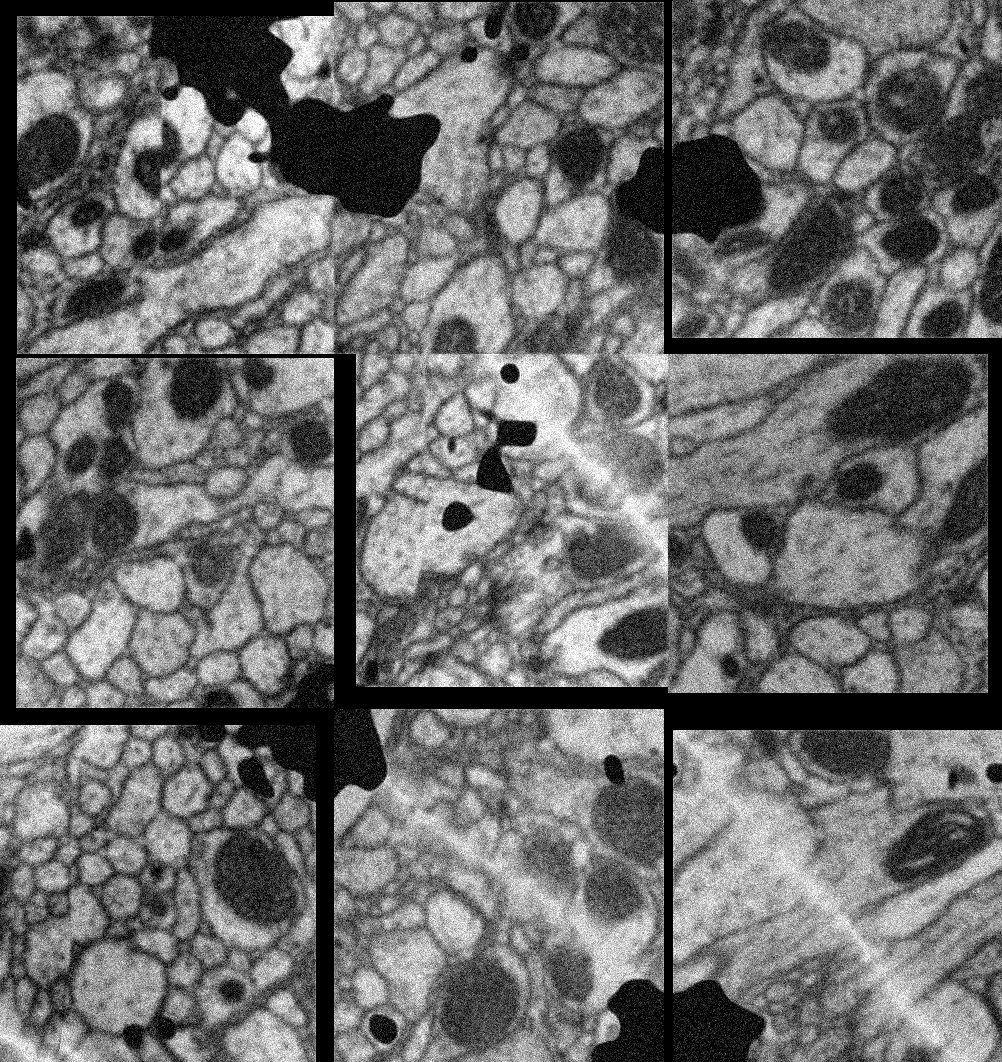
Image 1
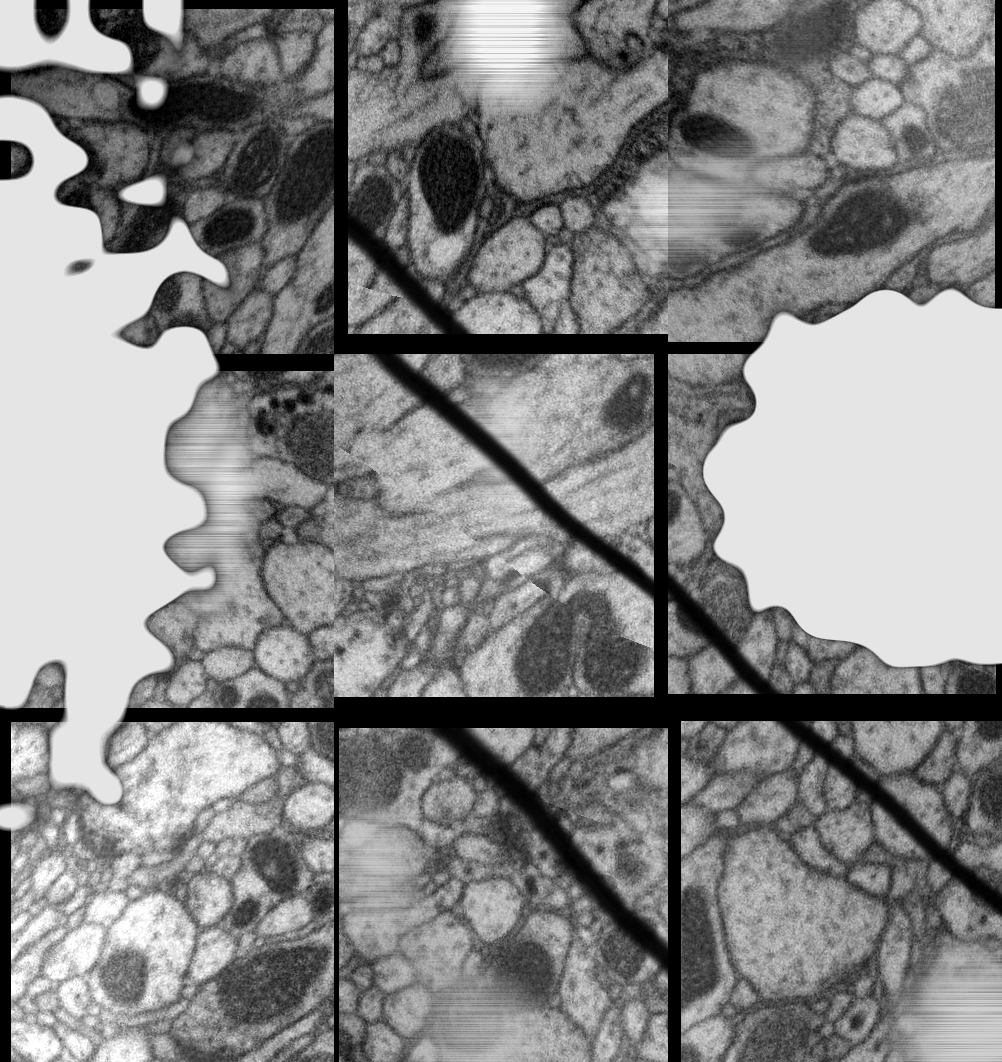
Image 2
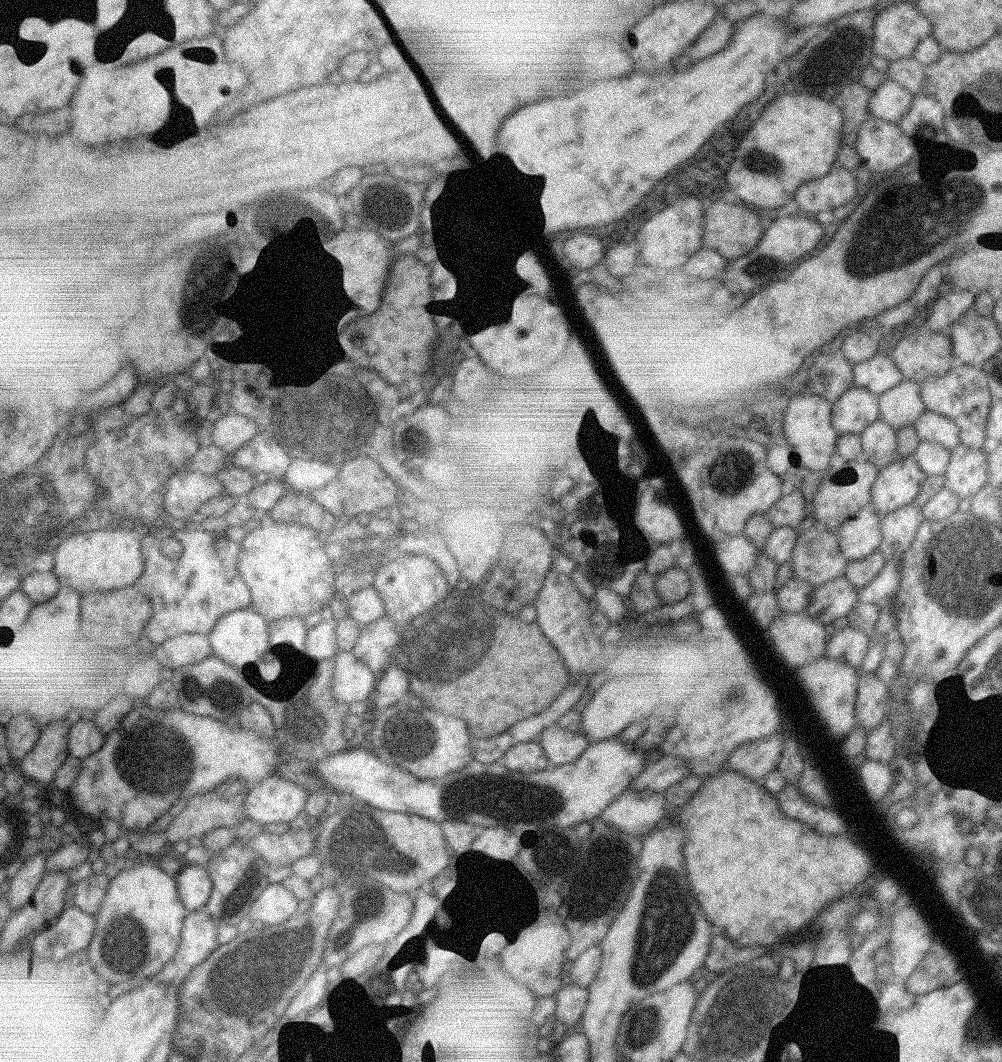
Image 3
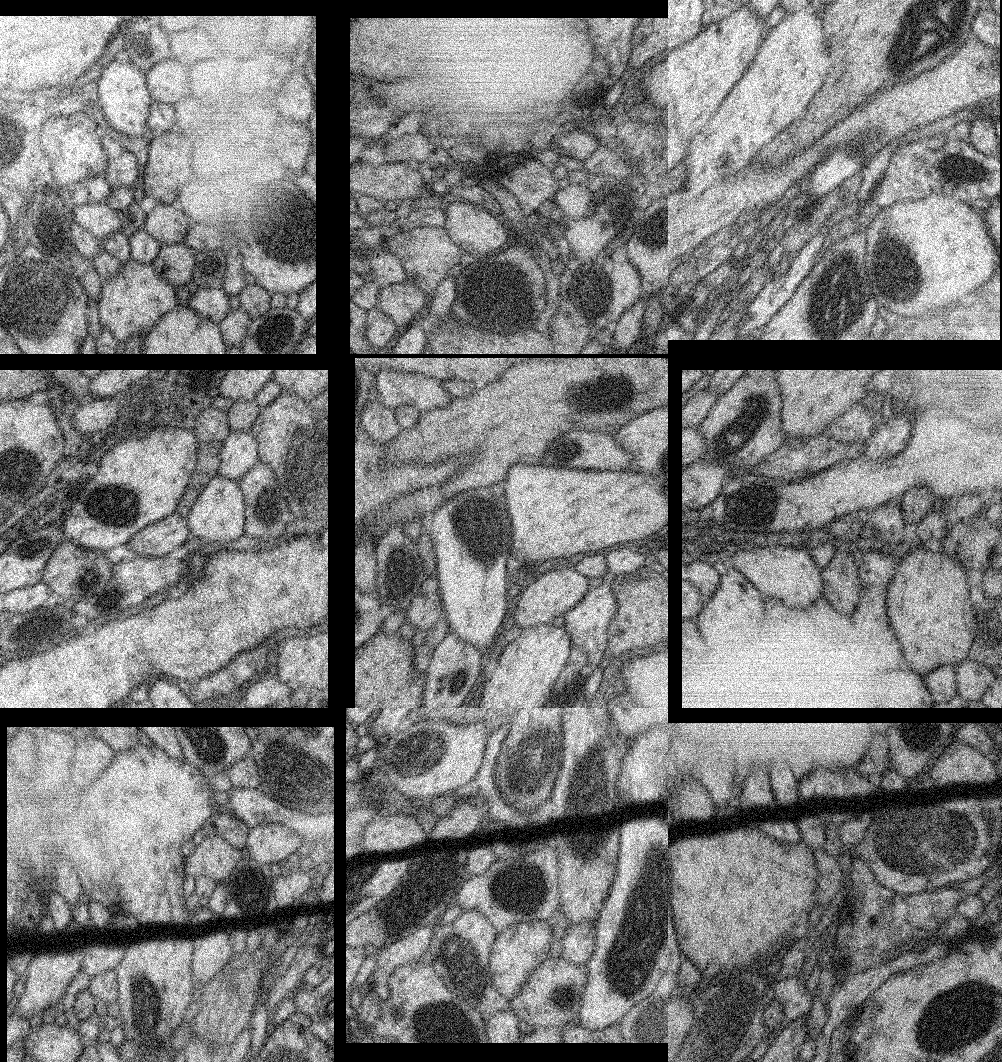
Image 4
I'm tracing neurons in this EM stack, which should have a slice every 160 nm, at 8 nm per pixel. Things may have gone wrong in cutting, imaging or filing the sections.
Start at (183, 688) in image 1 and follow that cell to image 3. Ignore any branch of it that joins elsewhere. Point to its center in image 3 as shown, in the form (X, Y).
(145, 677)

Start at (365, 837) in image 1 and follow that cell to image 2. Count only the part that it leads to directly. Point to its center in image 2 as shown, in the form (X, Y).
(447, 803)

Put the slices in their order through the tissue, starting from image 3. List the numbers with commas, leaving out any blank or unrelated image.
3, 2, 4, 1

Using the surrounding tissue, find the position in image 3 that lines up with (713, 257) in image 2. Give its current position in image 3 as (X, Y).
(747, 282)

